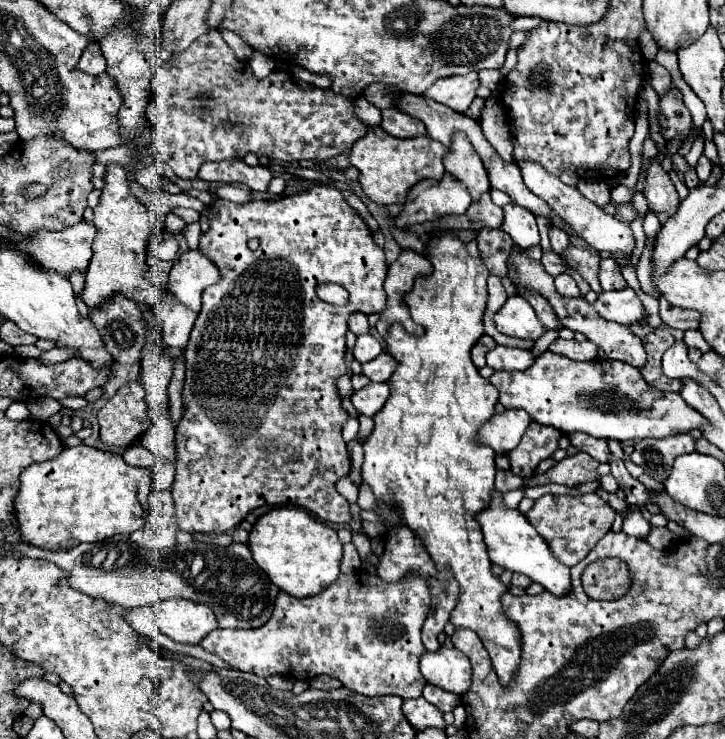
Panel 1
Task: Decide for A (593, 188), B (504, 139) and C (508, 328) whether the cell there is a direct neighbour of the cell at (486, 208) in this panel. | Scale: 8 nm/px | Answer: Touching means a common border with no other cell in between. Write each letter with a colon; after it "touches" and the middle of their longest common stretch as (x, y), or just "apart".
A: apart
B: apart
C: apart

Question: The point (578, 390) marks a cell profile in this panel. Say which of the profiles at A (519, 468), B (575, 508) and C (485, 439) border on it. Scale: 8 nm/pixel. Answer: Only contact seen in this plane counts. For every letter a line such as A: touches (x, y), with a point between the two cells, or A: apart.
A: touches (548, 426)
B: apart
C: touches (523, 410)

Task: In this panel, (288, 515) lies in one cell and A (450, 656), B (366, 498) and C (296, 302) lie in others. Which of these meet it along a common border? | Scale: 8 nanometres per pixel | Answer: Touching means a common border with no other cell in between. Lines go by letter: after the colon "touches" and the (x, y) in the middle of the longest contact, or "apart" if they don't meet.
A: apart
B: apart
C: touches (311, 514)

